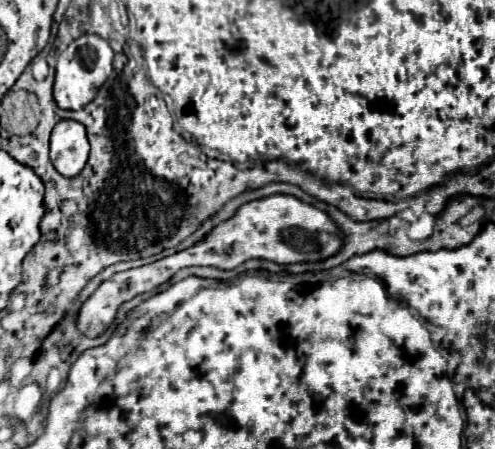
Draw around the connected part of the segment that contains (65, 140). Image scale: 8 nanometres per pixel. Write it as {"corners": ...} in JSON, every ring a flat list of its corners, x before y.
{"corners":[[59,120,51,132,51,162,65,178,77,176,89,158,85,126,75,120]]}

